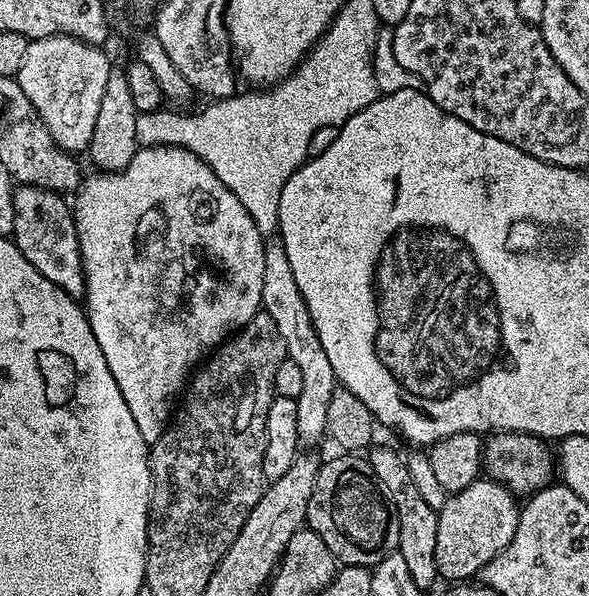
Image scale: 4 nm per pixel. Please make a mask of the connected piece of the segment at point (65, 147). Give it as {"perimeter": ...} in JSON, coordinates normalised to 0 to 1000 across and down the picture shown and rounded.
{"perimeter":[[[121,59],[53,65],[31,117],[27,131],[34,149],[41,149],[41,163],[54,169],[68,203],[75,203],[81,223],[88,223],[95,243],[107,253],[144,255],[156,237],[177,143],[183,143],[190,117],[187,99],[173,84],[171,77],[126,65]]]}

